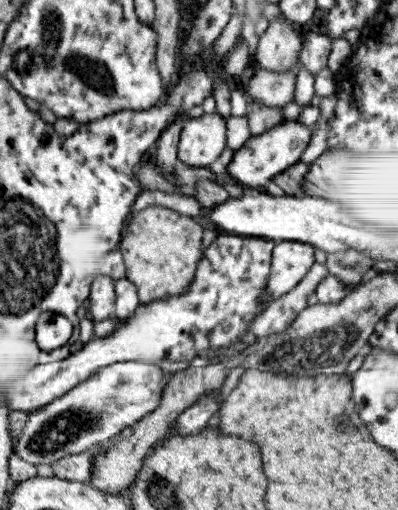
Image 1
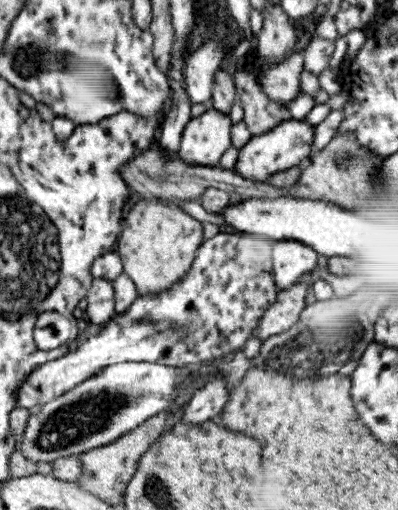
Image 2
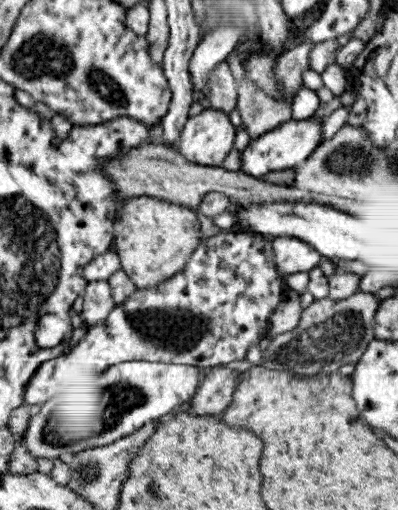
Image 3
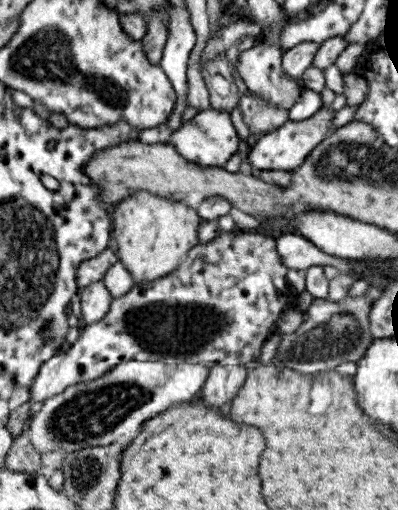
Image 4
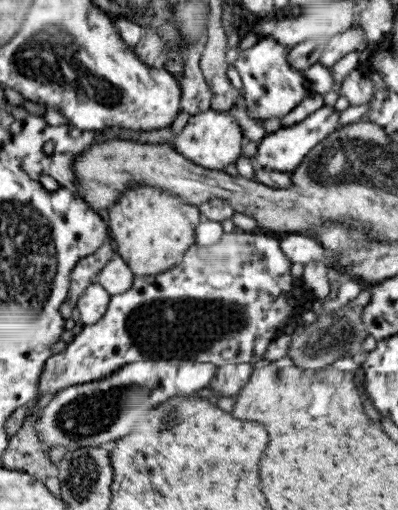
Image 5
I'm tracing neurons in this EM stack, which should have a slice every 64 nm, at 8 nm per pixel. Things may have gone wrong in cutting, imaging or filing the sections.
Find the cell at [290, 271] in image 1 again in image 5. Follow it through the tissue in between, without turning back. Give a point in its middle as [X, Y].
[301, 249]

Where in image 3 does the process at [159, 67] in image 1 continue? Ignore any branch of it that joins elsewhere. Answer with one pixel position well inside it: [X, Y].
[158, 33]

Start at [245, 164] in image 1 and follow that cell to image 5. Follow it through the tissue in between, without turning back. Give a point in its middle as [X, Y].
[282, 151]

